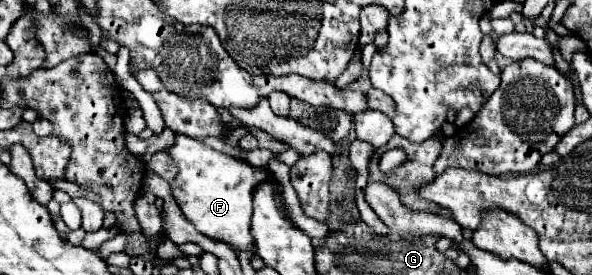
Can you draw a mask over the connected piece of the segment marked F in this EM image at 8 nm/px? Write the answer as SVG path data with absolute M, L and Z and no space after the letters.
M176 134L176 144L170 150L170 156L180 170L172 184L172 196L194 228L234 250L254 254L254 238L250 236L252 194L254 188L268 178L268 168L256 168L244 160L216 152L186 134Z

